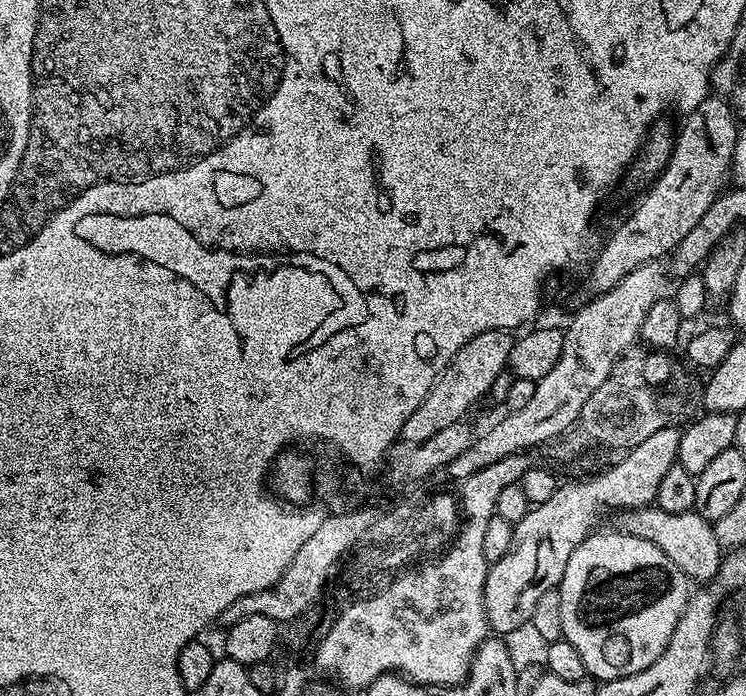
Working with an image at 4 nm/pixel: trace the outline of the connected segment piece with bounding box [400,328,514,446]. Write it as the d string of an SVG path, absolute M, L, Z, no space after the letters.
M503 328L474 334L474 338L470 338L470 342L466 342L458 354L454 354L451 362L436 377L426 398L422 398L422 406L418 406L418 410L406 418L406 426L402 426L400 431L401 437L405 441L408 439L409 445L415 446L432 438L438 430L463 421L468 416L467 412L479 400L483 401L487 397L490 386L494 386L494 378L498 378L498 374L508 368L513 339L513 333Z

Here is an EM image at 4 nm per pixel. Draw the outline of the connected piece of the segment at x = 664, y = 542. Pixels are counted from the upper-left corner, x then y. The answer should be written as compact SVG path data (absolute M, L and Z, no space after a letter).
M655 506L629 508L617 516L620 517L617 518L615 527L619 531L634 538L642 538L646 542L654 542L654 546L658 546L658 550L662 550L662 554L666 554L666 558L670 558L670 562L674 562L674 566L678 566L678 570L682 570L689 581L704 586L716 577L722 549L712 529L713 521L702 518L695 510L670 514Z

